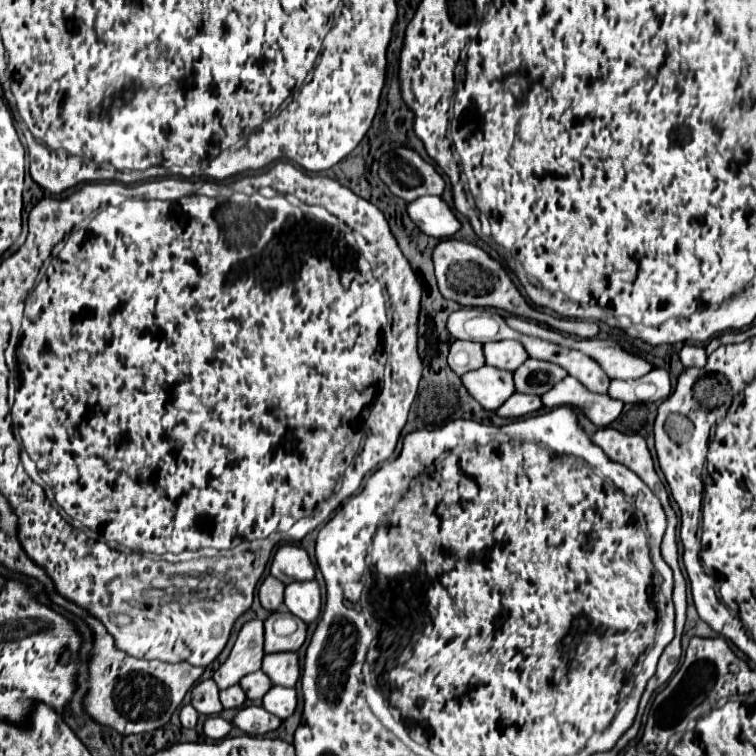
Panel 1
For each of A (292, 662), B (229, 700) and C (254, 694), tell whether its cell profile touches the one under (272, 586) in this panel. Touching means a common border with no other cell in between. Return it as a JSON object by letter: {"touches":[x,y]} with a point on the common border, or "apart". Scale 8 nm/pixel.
{"A":"apart","B":"apart","C":"apart"}

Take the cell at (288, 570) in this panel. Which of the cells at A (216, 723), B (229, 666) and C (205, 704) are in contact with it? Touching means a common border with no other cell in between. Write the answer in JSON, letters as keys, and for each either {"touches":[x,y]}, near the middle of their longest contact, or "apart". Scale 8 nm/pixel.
{"A":"apart","B":"apart","C":"apart"}

